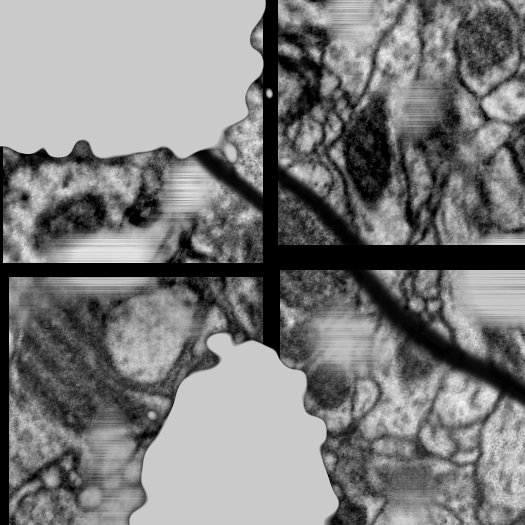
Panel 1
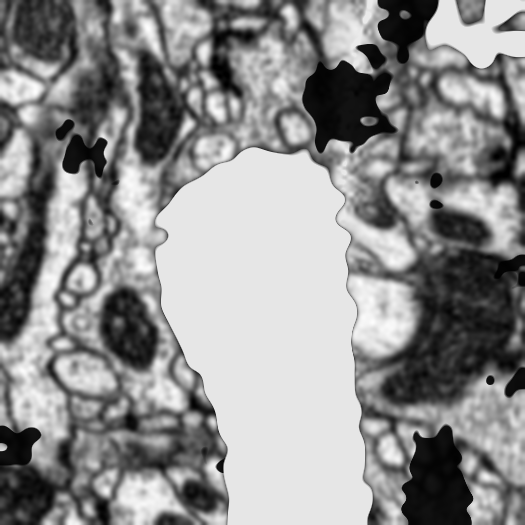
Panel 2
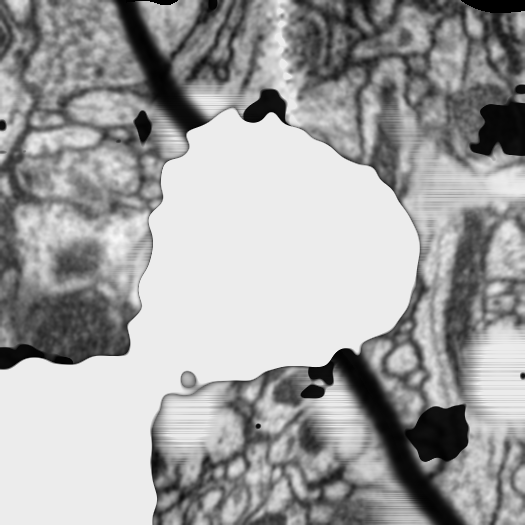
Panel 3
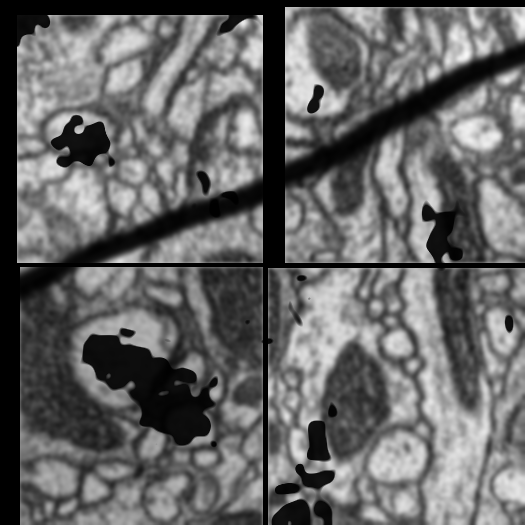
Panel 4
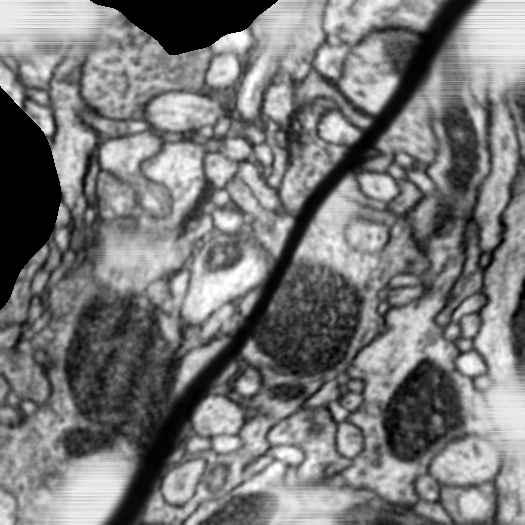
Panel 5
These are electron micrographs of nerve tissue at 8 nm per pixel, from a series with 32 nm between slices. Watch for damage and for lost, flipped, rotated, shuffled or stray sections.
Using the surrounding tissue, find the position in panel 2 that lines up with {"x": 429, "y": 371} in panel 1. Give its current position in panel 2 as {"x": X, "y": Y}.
{"x": 124, "y": 354}

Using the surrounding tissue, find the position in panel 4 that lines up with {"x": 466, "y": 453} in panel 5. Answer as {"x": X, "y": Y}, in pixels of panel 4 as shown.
{"x": 395, "y": 447}

